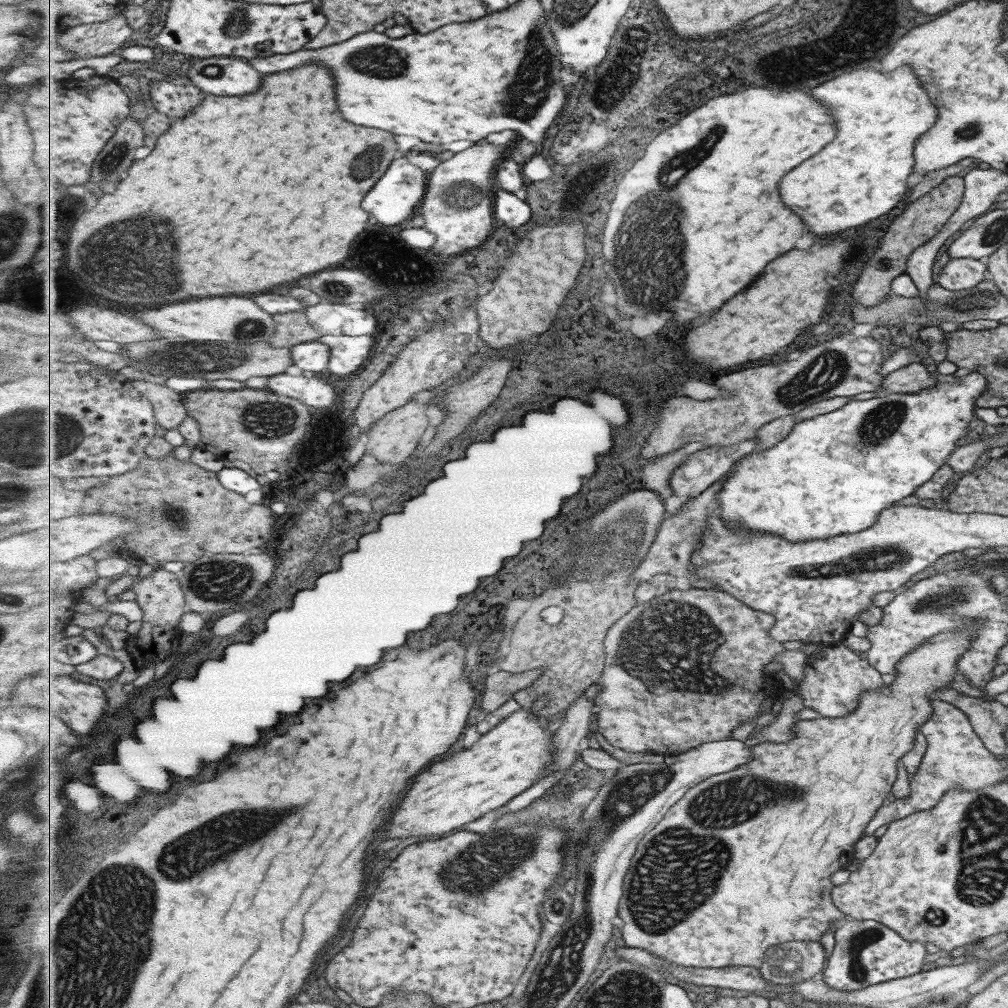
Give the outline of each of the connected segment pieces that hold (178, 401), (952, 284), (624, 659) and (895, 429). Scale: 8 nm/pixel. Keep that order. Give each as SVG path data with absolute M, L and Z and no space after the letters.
M149 378L131 380L131 386L153 404L155 421L160 427L167 430L176 429L187 417L183 395L173 389L158 385Z
M952 258L940 269L937 284L945 290L965 290L986 277L986 265L980 259Z
M691 587L687 590L671 590L663 596L635 596L635 606L615 622L615 626L608 631L606 638L606 669L598 685L601 686L600 693L594 698L596 710L599 713L597 724L599 732L617 748L629 753L655 753L663 756L681 755L689 752L699 745L715 740L731 739L731 730L741 726L745 721L757 719L762 714L762 706L767 699L789 698L790 691L782 691L773 680L771 674L765 671L765 664L773 662L773 658L778 654L787 652L783 647L783 642L779 642L771 636L771 629L775 626L775 618L765 612L753 610L735 595L729 594L719 589L703 589Z
M975 371L962 377L955 378L953 375L941 376L939 373L931 372L930 376L934 378L934 385L926 389L914 392L911 394L901 393L886 393L880 394L874 398L866 400L850 400L846 402L841 408L836 408L831 412L817 415L807 420L798 422L791 431L791 434L771 448L761 450L759 453L753 451L745 458L739 460L735 464L735 472L727 478L724 488L718 495L723 516L727 520L745 520L747 524L751 524L751 530L759 530L759 532L775 532L779 536L785 536L791 542L803 542L811 539L824 539L830 536L837 536L840 534L858 533L868 526L871 526L878 517L878 512L894 505L897 500L909 496L912 492L921 486L923 482L929 480L931 475L946 462L946 459L954 452L957 447L955 442L959 438L963 438L970 425L973 423L974 404L979 395L986 389L986 378Z

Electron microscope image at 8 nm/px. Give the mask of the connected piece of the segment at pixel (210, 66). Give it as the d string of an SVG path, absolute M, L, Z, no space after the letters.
M209 57L188 64L188 77L203 92L217 96L243 96L261 88L262 73L247 60Z

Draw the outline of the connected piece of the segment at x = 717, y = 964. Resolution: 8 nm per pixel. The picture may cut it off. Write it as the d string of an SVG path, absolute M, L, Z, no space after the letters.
M965 626L957 632L941 632L921 644L917 650L901 657L895 665L895 674L888 678L887 688L889 696L881 691L867 691L858 698L854 711L837 718L816 717L811 720L800 720L794 724L793 740L775 744L775 742L755 741L750 744L750 749L755 755L755 760L738 766L731 772L716 774L694 786L670 809L663 820L649 833L639 845L639 852L635 854L635 862L631 864L627 882L624 881L624 895L619 907L619 923L621 925L622 940L627 947L644 948L653 954L658 954L672 963L693 968L723 968L726 966L752 966L761 968L765 952L773 945L779 946L783 942L794 940L819 941L829 922L836 922L836 928L841 922L848 920L842 912L831 904L829 892L833 889L829 882L829 872L845 868L852 858L835 858L835 856L853 856L853 840L861 836L861 832L870 822L875 811L886 802L885 796L891 790L891 785L896 779L896 767L903 754L911 750L913 739L918 728L928 719L932 708L930 699L932 692L945 689L955 678L957 673L958 658L967 651L975 633L975 626Z

